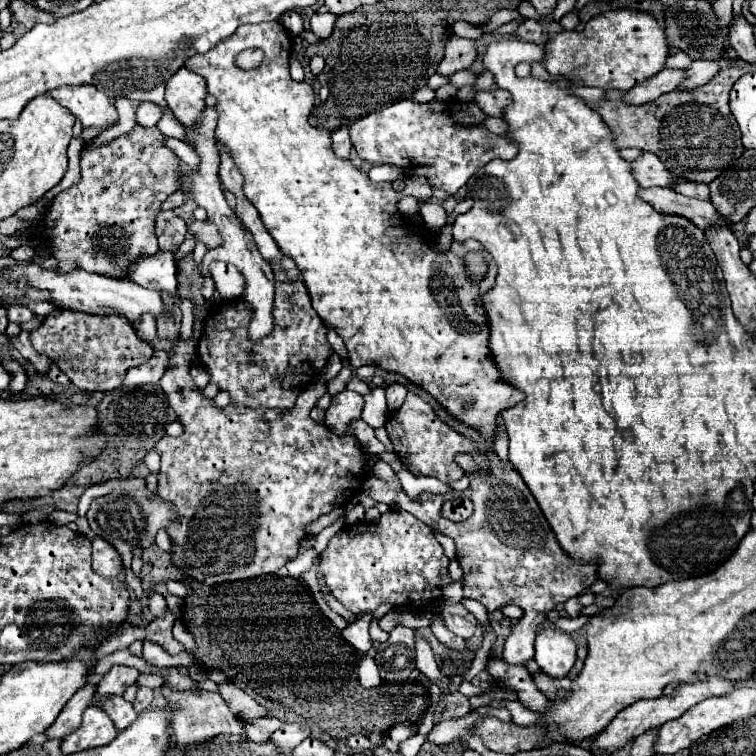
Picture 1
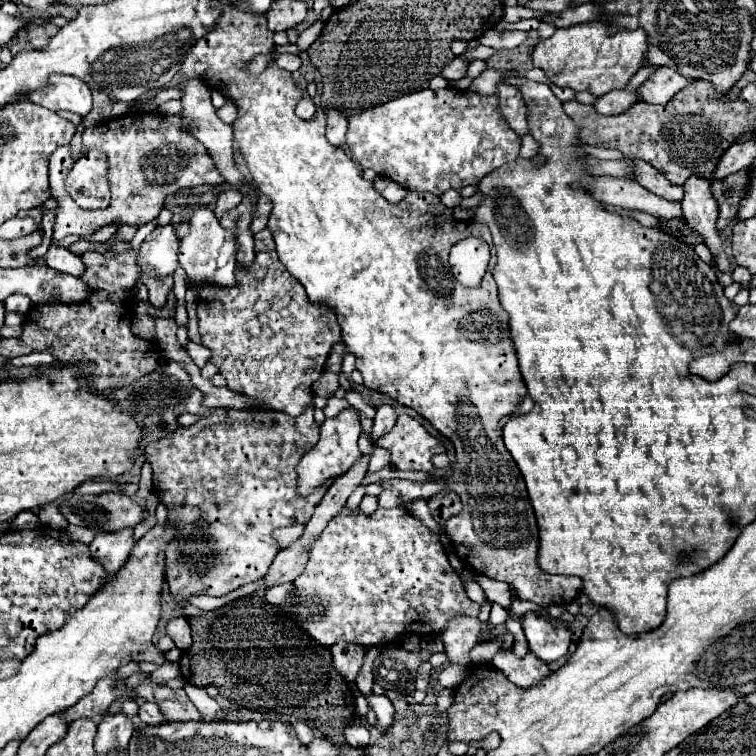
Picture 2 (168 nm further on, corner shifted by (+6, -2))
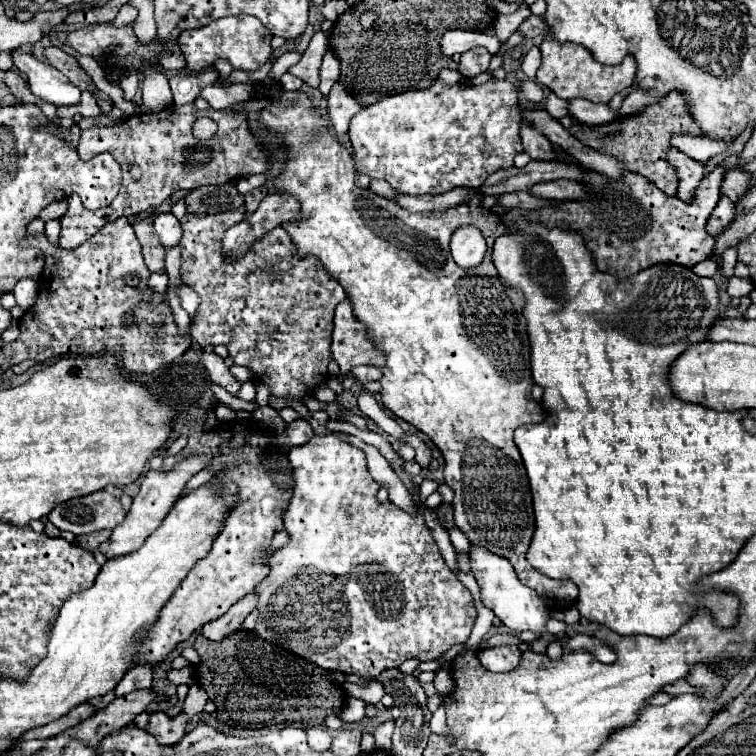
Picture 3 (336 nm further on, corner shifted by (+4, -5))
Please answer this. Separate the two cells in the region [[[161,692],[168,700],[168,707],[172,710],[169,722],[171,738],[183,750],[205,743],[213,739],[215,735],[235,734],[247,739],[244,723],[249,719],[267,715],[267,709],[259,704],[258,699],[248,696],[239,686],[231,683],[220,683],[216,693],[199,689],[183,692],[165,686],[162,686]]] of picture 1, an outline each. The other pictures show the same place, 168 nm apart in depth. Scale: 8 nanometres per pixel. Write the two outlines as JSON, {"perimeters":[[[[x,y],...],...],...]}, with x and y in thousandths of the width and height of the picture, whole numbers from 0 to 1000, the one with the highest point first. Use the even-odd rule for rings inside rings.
{"perimeters":[[[[291,903],[288,917],[308,943],[323,955],[353,946],[353,938],[343,931],[341,925],[328,921],[316,907],[306,903]]],[[[214,907],[213,915],[222,926],[222,935],[226,935],[228,939],[224,955],[226,976],[242,992],[263,983],[271,983],[276,978],[282,978],[284,972],[311,971],[327,978],[323,967],[324,955],[308,943],[288,915],[280,917],[263,911],[242,915],[218,907]]]]}

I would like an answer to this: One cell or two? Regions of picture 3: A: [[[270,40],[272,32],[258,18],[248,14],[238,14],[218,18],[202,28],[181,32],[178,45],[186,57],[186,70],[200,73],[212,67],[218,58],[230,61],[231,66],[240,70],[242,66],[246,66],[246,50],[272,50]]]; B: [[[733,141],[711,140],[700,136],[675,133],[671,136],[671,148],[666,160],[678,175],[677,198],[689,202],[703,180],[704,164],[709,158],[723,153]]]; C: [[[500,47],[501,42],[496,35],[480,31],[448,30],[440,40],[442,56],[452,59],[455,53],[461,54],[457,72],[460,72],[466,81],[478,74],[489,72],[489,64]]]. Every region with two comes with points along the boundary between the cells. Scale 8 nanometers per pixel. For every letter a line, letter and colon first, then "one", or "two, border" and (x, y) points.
A: one
B: two, border (672, 147), (680, 149), (703, 164)
C: two, border (461, 54), (472, 47), (483, 46), (492, 55)

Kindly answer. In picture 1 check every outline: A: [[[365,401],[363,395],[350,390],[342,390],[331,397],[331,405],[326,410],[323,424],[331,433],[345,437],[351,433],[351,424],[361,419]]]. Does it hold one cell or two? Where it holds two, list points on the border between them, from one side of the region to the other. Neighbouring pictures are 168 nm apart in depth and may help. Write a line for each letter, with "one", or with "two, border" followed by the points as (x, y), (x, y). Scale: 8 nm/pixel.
A: one

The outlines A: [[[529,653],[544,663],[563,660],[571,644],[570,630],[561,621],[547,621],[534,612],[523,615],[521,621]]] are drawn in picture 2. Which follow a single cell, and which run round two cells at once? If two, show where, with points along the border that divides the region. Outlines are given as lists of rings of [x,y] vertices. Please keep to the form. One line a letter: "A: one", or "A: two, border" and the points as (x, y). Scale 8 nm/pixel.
A: one

